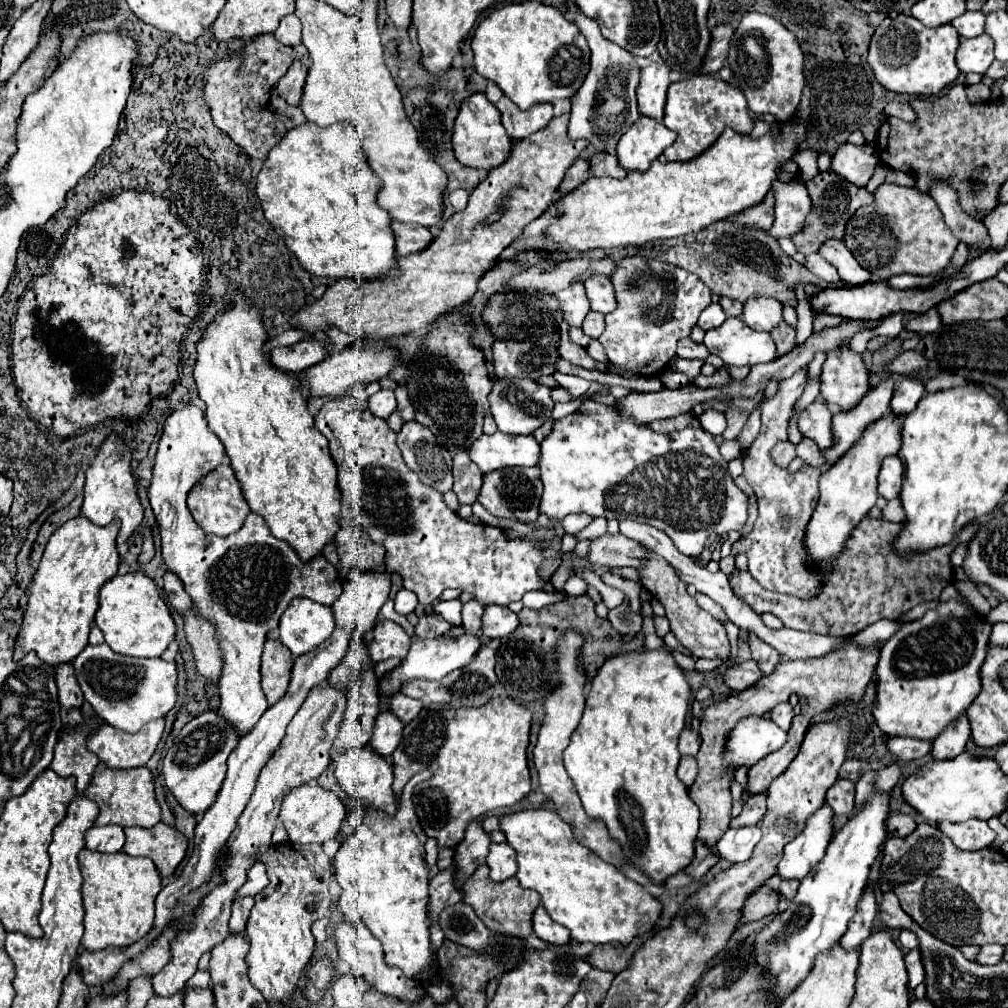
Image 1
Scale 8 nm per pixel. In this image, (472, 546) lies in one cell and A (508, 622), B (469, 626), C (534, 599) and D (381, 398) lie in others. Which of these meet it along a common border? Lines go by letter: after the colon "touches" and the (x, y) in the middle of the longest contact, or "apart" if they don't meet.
A: touches (497, 603)
B: touches (479, 602)
C: touches (530, 590)
D: touches (375, 414)

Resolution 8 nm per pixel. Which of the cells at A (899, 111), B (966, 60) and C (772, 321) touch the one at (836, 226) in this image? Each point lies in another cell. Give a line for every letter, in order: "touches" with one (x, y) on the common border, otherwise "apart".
A: apart
B: apart
C: apart

